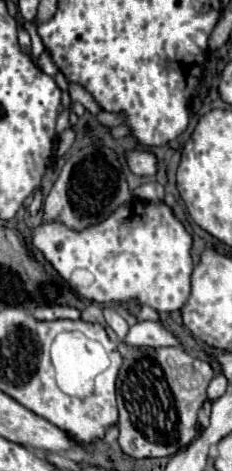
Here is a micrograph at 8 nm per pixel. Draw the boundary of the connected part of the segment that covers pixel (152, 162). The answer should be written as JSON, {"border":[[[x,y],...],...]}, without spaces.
{"border":[[[132,149],[124,153],[126,165],[130,167],[130,171],[134,175],[146,175],[152,177],[158,171],[158,159],[152,151],[140,151],[140,149]]]}

